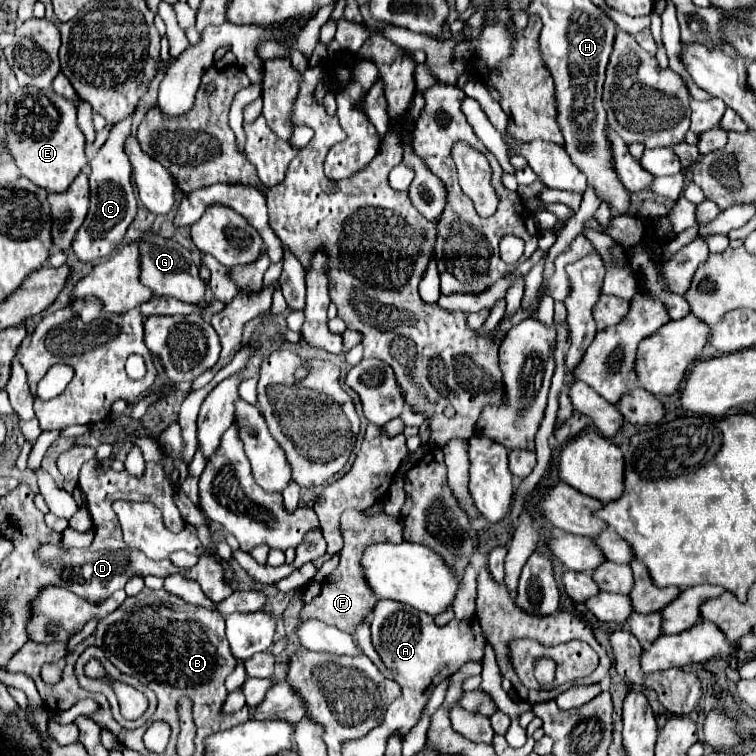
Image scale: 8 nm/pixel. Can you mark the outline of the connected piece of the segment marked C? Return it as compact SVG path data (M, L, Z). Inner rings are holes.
M132 114L112 128L106 144L98 150L96 158L90 160L90 212L72 242L72 250L80 262L90 262L112 254L122 244L130 222L136 216L136 198L130 182L130 162L122 148L126 136L130 134L130 126Z

